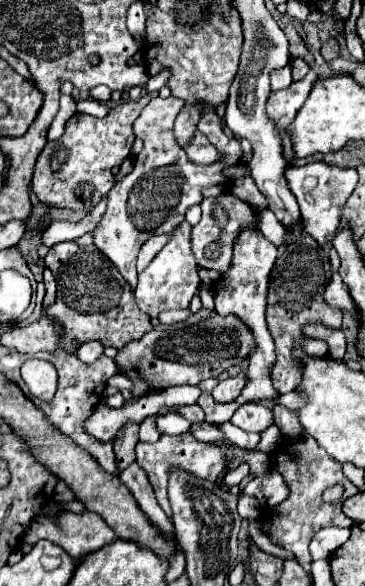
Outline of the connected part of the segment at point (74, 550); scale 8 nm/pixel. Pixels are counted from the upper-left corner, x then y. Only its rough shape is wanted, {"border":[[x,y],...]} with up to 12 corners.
{"border":[[95,512],[37,516],[23,543],[51,540],[71,558],[113,542]]}

